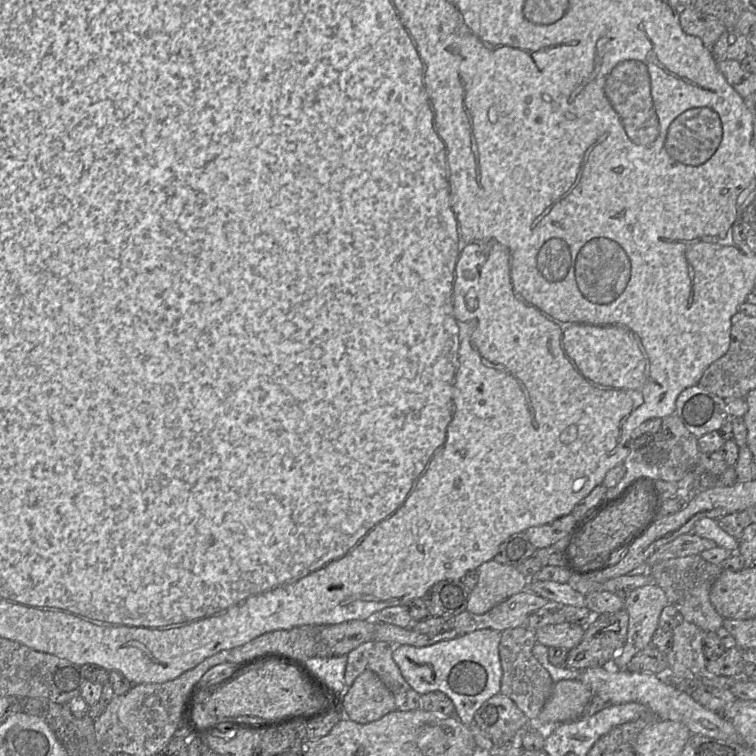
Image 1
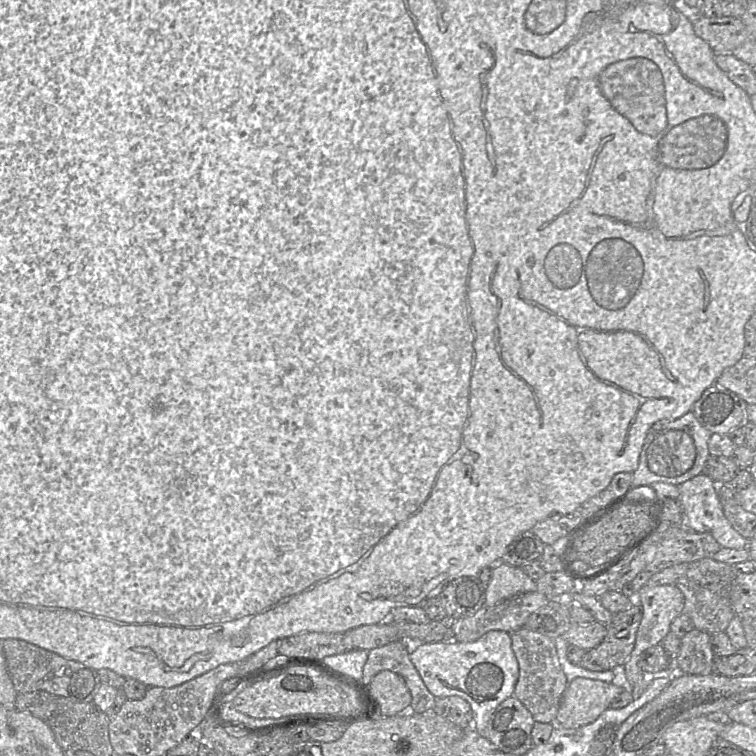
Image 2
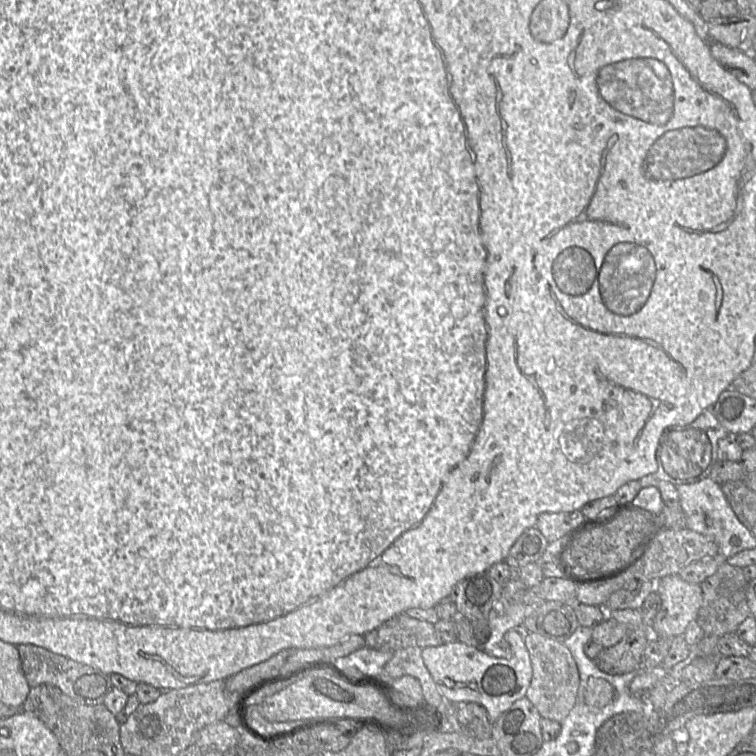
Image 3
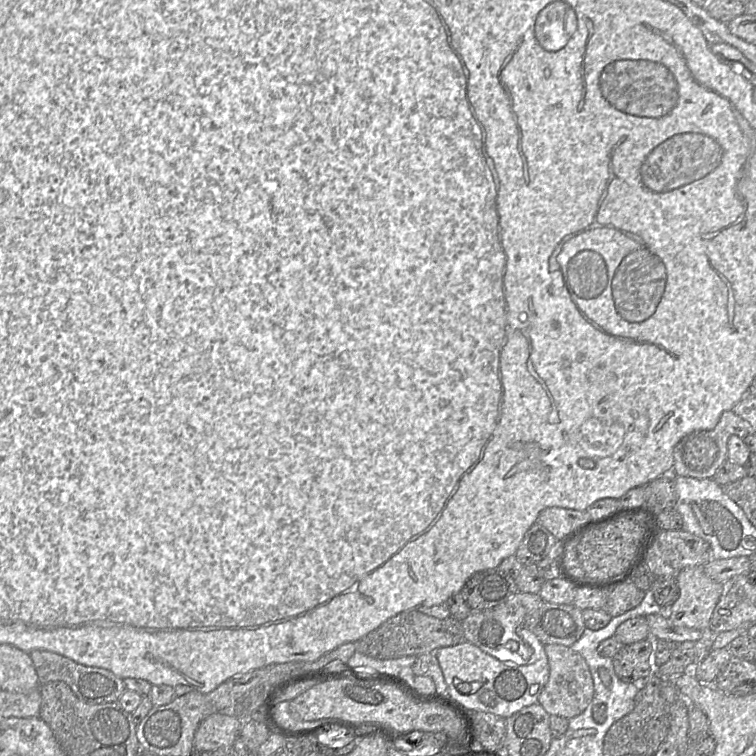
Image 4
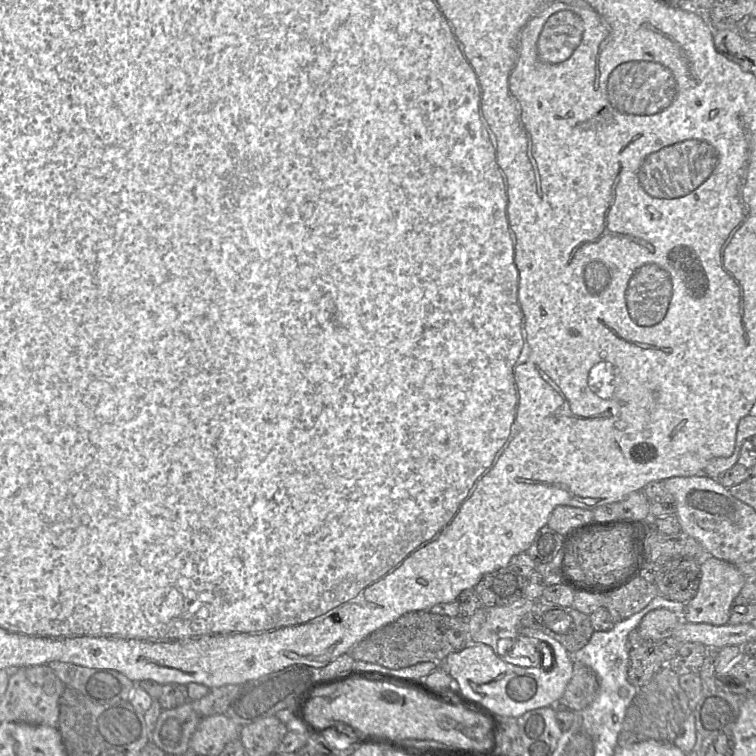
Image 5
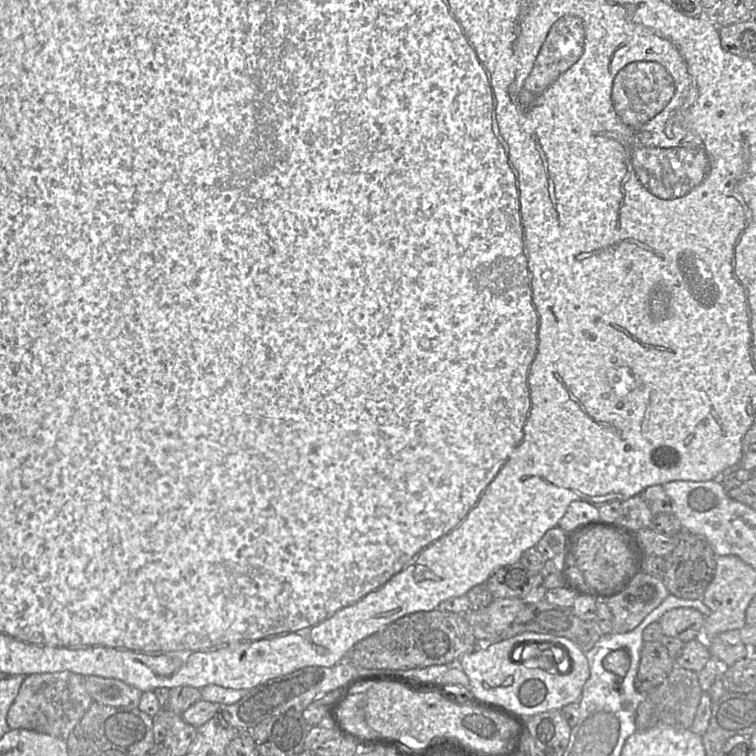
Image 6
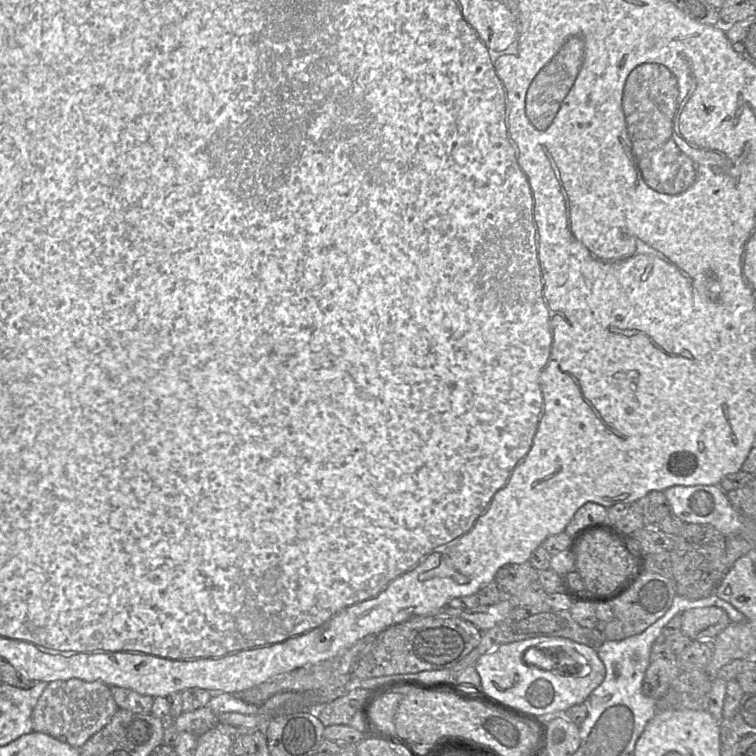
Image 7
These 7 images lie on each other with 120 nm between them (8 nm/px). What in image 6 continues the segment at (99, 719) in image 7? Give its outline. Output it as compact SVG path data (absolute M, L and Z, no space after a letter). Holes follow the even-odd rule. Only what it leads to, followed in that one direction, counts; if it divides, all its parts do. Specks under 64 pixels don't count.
M72 672L37 673L25 676L7 713L10 729L27 729L66 739L93 703L83 686L83 676Z

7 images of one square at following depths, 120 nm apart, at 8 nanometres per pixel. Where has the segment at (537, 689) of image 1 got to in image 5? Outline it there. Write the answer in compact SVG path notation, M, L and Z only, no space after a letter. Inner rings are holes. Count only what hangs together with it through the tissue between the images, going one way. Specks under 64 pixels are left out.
M574 661L572 677L571 677L569 683L567 684L563 695L558 700L556 705L547 706L547 707L555 707L555 710L556 710L556 708L567 708L573 712L580 711L580 710L583 710L586 707L588 707L595 700L598 693L599 693L599 682L598 682L598 679L597 679L595 673L589 667L584 665L583 663L581 663L579 661Z

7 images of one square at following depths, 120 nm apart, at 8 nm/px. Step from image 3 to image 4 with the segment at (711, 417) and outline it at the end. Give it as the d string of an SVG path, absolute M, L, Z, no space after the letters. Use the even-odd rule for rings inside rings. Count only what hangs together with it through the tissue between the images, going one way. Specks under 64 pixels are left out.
M733 411L722 413L719 422L712 430L691 433L683 437L673 450L672 474L692 478L713 478L718 468L728 459L727 443L730 436L739 436L742 439L754 433L752 426Z

